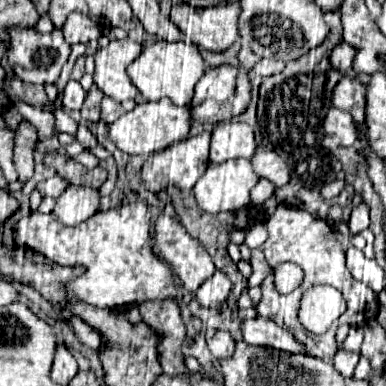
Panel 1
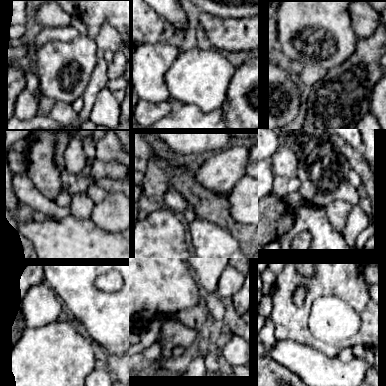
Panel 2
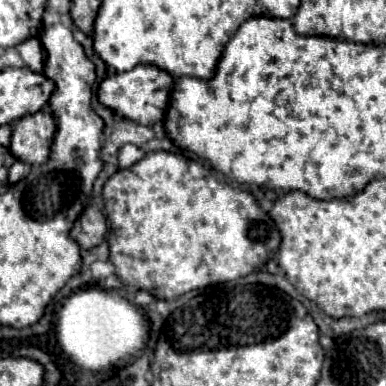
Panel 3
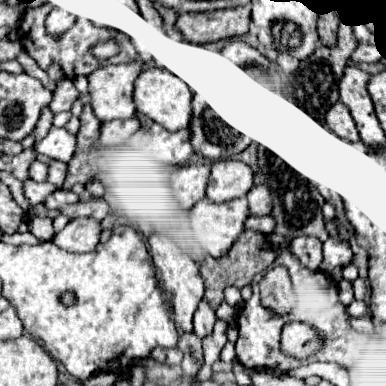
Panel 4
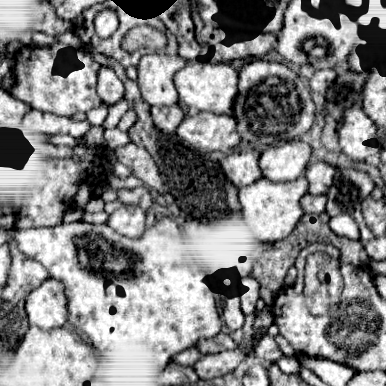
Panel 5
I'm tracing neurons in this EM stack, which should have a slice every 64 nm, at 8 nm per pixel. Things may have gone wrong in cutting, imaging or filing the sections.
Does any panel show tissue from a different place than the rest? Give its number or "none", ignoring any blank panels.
3

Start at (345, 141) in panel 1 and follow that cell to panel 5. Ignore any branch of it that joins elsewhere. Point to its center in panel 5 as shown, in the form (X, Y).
(358, 137)

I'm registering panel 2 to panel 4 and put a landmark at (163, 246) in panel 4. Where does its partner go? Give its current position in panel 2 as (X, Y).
(204, 226)

